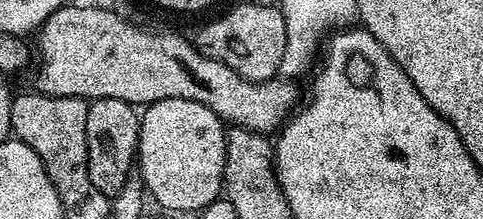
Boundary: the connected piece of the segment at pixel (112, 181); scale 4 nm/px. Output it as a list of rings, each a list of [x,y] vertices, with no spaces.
[[[97,98],[89,105],[86,116],[86,144],[88,145],[88,167],[90,168],[90,180],[94,180],[94,188],[98,192],[113,196],[119,192],[126,182],[129,173],[134,170],[134,163],[138,158],[140,145],[140,114],[137,107],[129,102],[114,100],[113,98]]]

